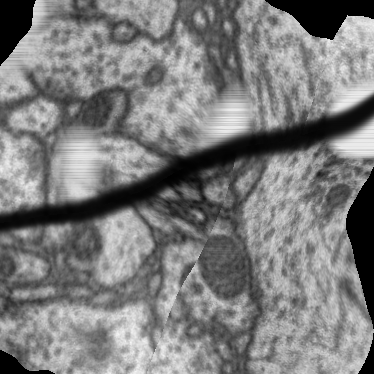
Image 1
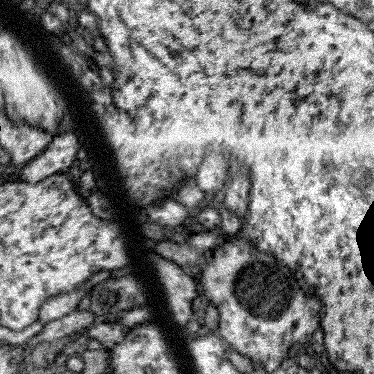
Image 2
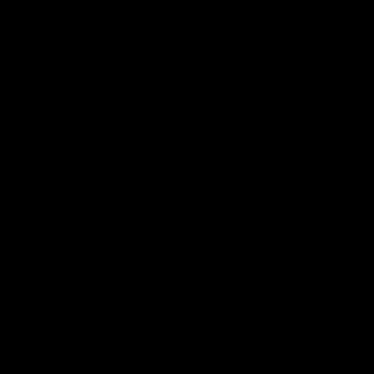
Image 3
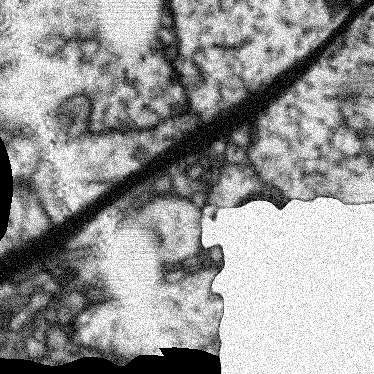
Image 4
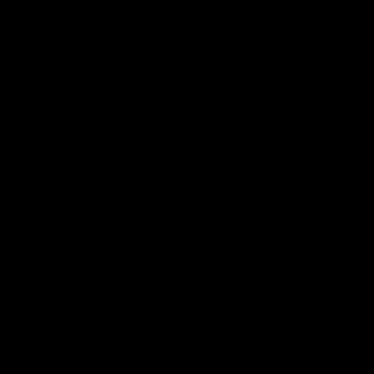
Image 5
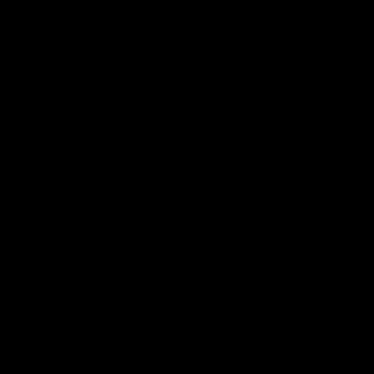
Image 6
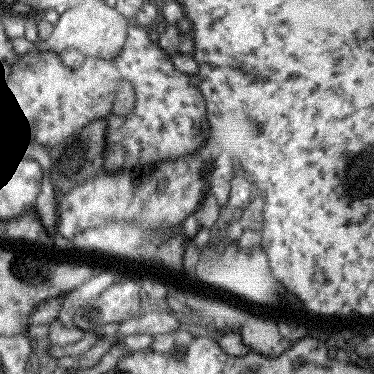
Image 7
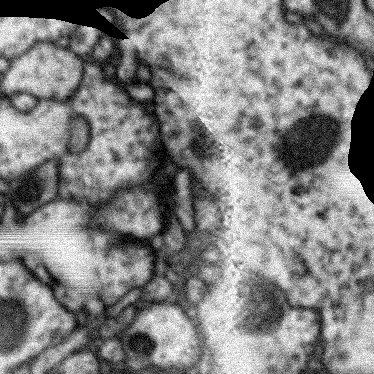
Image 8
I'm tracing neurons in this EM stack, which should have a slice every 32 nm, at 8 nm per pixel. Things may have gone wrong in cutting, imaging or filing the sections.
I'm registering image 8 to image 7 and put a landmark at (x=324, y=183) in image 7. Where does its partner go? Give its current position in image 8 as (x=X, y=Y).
(x=263, y=157)

